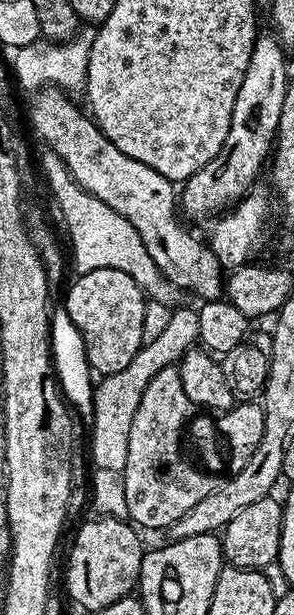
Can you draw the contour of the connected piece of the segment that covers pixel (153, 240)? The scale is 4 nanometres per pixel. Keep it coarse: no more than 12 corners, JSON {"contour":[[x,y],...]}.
{"contour":[[63,89],[30,124],[72,179],[136,228],[164,279],[199,301],[224,265],[178,221],[176,188],[116,150]]}

